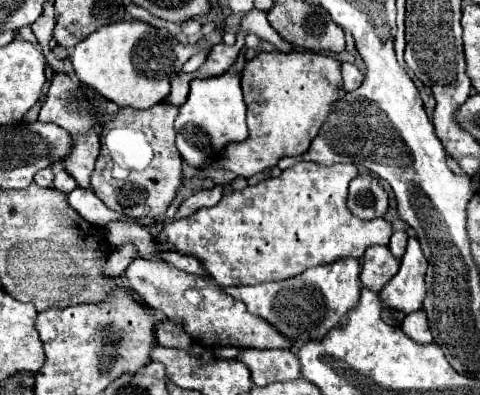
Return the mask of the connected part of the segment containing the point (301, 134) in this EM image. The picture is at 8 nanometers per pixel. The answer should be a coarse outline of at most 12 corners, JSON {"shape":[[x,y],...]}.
{"shape":[[260,52],[250,136],[198,170],[214,184],[300,156],[340,98],[340,62]]}

